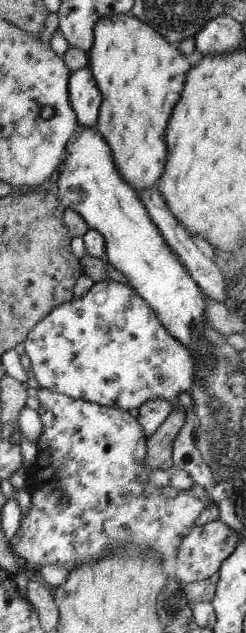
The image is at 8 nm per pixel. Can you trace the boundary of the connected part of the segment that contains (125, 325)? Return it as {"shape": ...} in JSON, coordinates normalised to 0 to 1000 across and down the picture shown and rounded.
{"shape":[[[459,441],[398,442],[394,445],[382,445],[370,450],[370,455],[362,455],[354,461],[341,461],[325,469],[301,468],[280,477],[248,479],[240,483],[215,487],[183,502],[171,502],[142,513],[134,524],[126,524],[102,543],[114,562],[130,572],[130,603],[142,605],[146,610],[280,624],[301,630],[350,630],[362,635],[402,637],[407,640],[439,643],[484,643],[504,649],[541,648],[541,645],[557,648],[557,645],[573,645],[593,633],[630,629],[687,633],[703,641],[703,648],[720,648],[720,645],[732,643],[728,622],[736,622],[736,619],[768,621],[780,607],[809,592],[789,581],[793,566],[780,562],[776,555],[760,553],[760,548],[744,547],[744,542],[728,542],[724,536],[695,531],[691,523],[646,509],[642,498],[602,482],[593,472],[585,472],[561,460],[541,458],[520,449],[504,450]]]}

